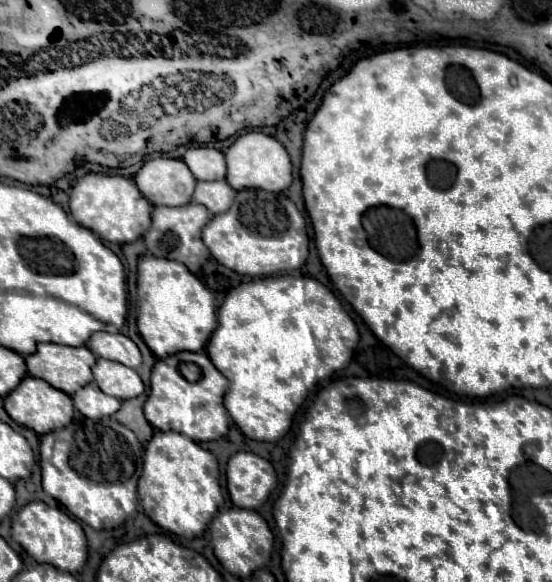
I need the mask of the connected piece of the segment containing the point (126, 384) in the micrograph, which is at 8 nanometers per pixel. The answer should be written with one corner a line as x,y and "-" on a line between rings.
98,358
96,366
92,368
92,374
94,374
94,380
100,386
100,390
118,400
136,398
144,392
144,384
142,384
138,372
128,366

